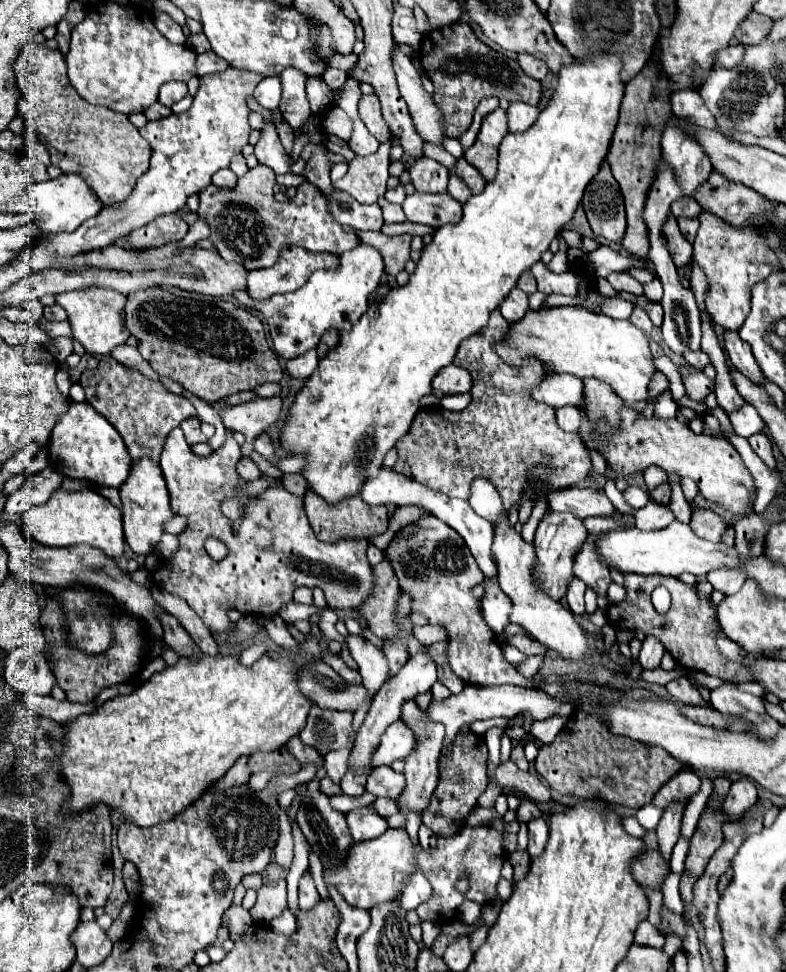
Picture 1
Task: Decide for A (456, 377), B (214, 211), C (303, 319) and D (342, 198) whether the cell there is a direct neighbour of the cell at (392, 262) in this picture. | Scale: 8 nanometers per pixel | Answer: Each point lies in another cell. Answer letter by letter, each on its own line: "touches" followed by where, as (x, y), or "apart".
A: apart
B: touches (358, 236)
C: touches (380, 254)
D: touches (368, 230)

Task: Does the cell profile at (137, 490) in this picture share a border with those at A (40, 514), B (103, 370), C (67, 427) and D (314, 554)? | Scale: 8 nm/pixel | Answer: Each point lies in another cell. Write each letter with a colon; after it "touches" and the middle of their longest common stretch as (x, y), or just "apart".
A: touches (122, 527)
B: touches (148, 457)
C: touches (128, 475)
D: touches (167, 488)

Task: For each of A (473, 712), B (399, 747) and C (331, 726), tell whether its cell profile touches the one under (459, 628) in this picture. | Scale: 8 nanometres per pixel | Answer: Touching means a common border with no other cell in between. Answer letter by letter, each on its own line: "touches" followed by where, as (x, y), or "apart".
A: touches (502, 684)
B: apart
C: apart

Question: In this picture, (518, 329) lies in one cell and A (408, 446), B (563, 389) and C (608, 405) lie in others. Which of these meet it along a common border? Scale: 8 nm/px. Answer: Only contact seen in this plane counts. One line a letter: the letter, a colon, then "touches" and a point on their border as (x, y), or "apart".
A: touches (507, 363)
B: touches (567, 373)
C: touches (607, 386)

